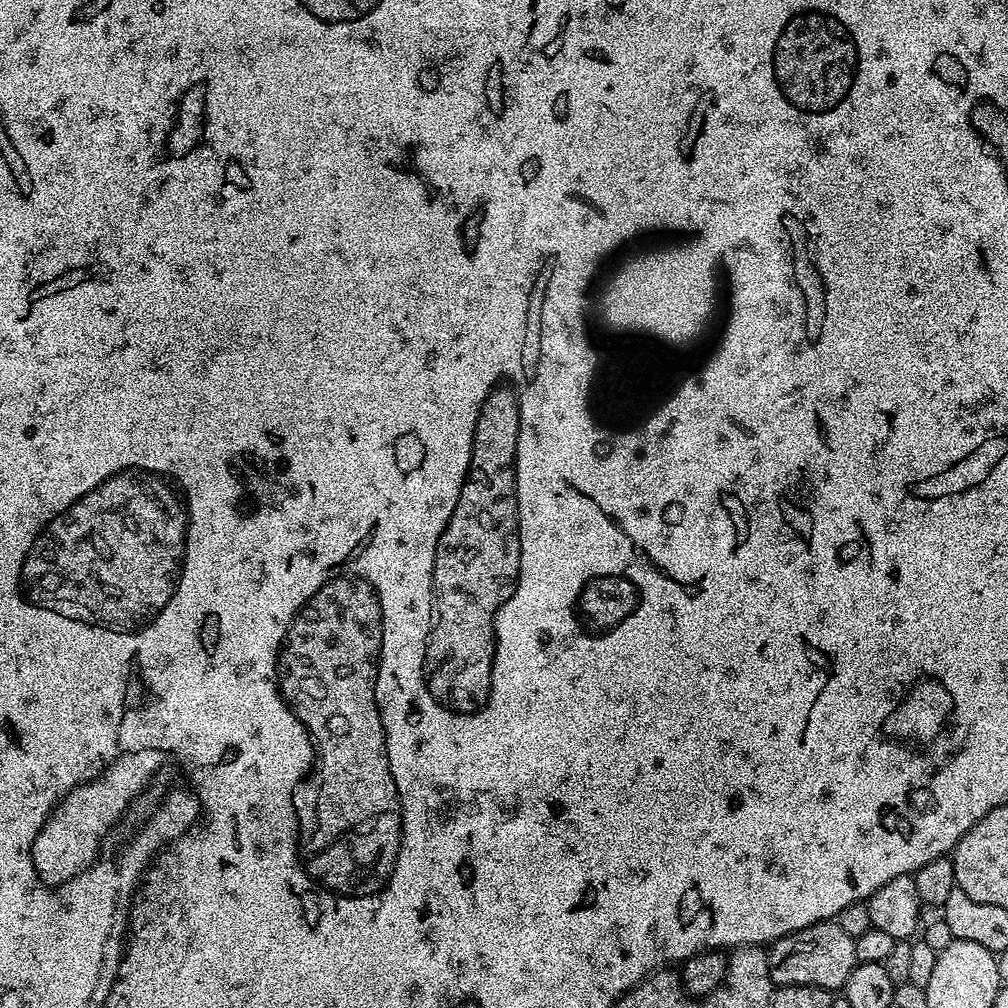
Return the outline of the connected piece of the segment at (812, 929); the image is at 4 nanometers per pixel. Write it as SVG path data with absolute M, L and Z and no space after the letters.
M823 920L781 940L774 940L767 954L770 978L776 986L818 986L840 990L858 963L854 937L846 934L835 920Z

